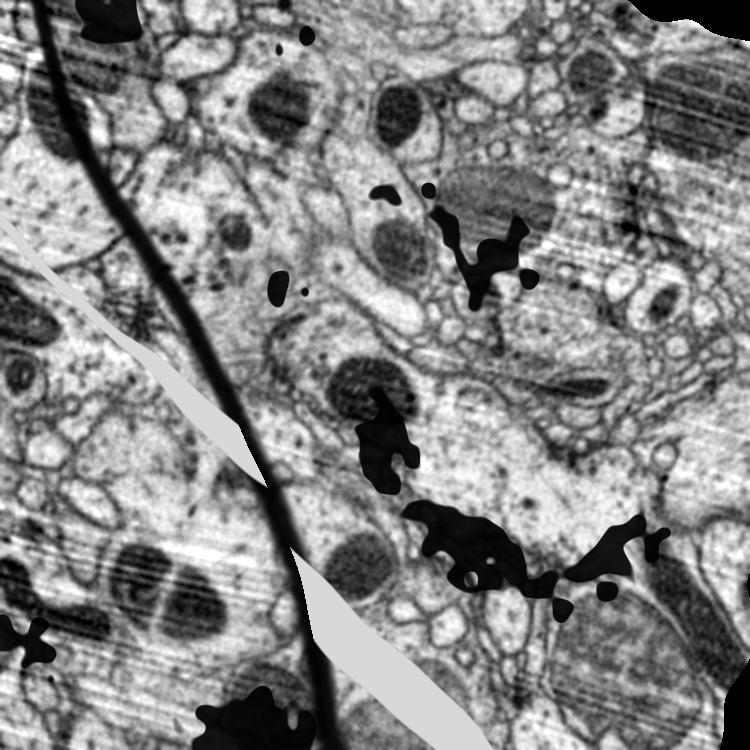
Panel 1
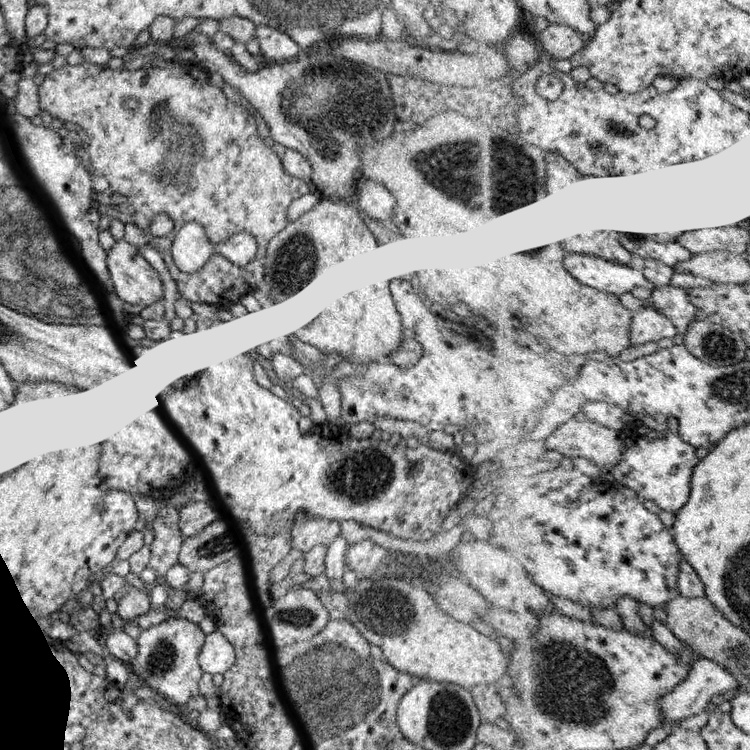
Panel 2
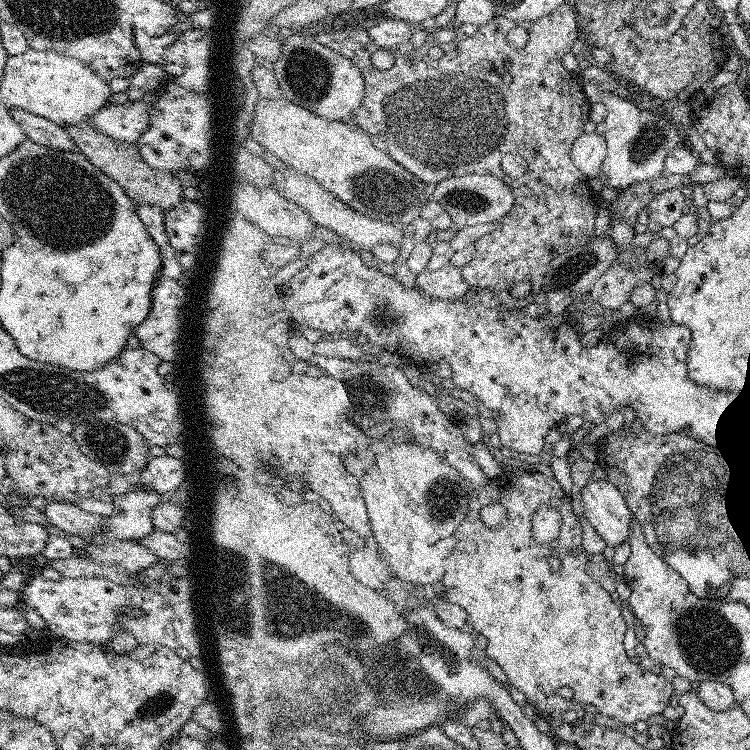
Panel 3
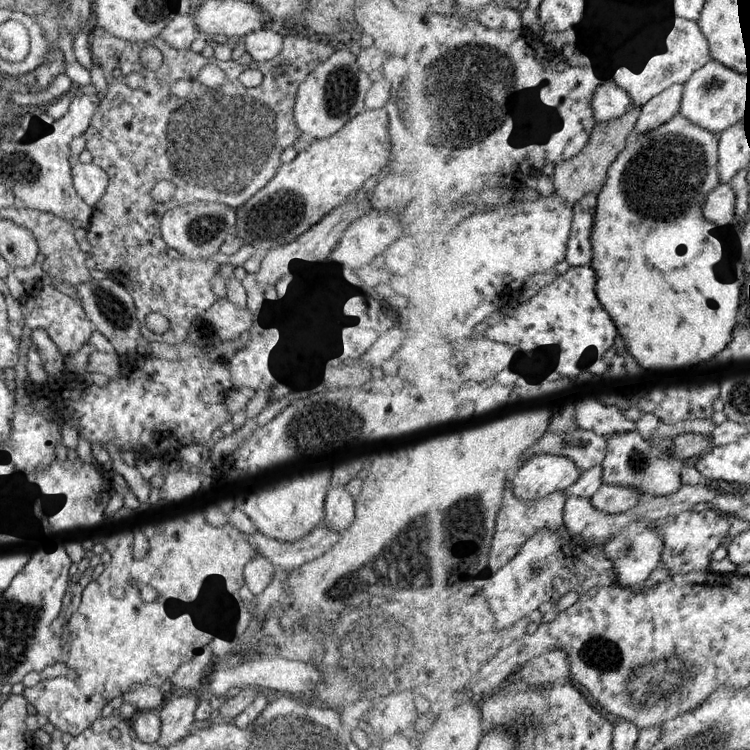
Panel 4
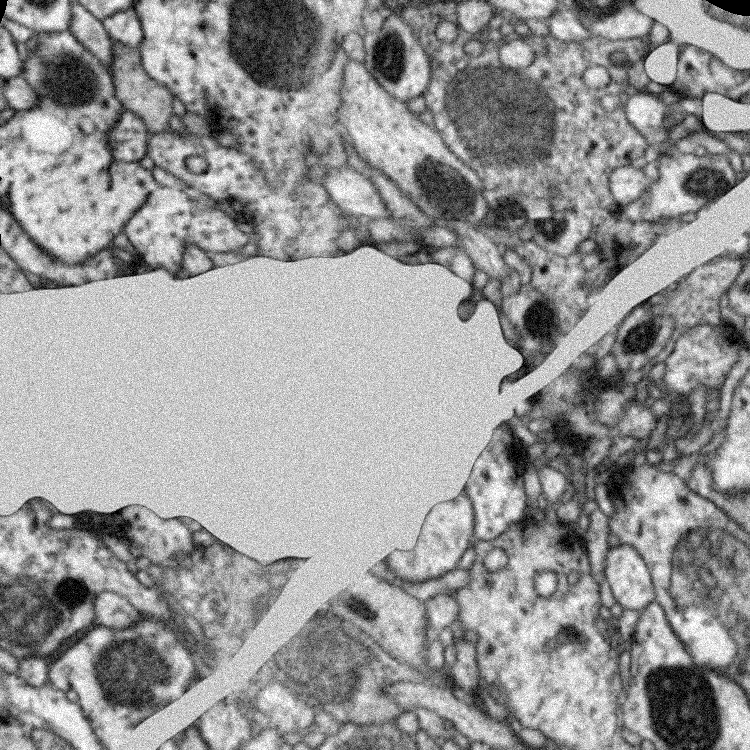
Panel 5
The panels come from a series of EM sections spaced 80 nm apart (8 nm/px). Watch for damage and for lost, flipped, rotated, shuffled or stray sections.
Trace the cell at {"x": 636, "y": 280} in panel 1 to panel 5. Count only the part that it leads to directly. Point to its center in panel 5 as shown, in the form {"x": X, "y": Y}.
{"x": 629, "y": 186}

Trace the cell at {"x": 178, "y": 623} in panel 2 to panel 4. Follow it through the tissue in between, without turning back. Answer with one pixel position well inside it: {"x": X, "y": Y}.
{"x": 36, "y": 172}

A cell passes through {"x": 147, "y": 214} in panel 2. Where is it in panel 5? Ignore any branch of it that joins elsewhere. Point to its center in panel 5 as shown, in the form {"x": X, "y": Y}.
{"x": 549, "y": 658}

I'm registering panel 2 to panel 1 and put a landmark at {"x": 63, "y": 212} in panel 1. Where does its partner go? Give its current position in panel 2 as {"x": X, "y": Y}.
{"x": 749, "y": 496}

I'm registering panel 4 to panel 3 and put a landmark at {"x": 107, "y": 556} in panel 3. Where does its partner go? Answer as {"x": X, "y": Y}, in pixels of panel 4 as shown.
{"x": 641, "y": 493}

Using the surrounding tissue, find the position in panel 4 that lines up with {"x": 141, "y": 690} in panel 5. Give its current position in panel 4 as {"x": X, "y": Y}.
{"x": 519, "y": 741}

